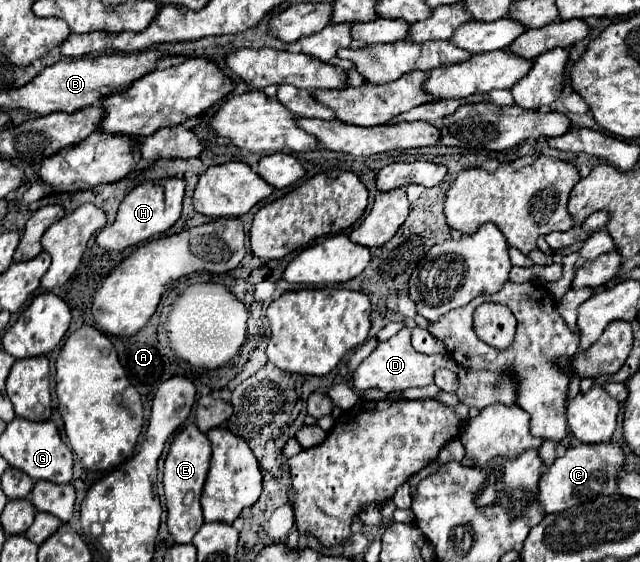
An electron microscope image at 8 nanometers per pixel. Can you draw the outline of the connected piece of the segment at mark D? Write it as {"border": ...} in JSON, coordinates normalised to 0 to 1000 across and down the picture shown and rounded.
{"border":[[[628,584],[619,598],[613,598],[609,605],[591,612],[591,619],[572,637],[566,641],[566,648],[556,655],[553,662],[553,690],[559,698],[566,694],[597,694],[597,698],[613,698],[613,694],[634,694],[634,690],[659,690],[678,680],[678,662],[684,655],[700,655],[700,658],[716,658],[716,648],[700,633],[700,630],[656,630],[644,619],[641,612],[641,587]]]}

